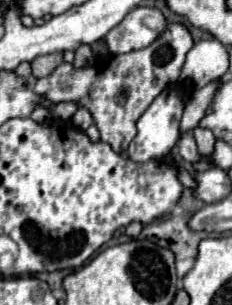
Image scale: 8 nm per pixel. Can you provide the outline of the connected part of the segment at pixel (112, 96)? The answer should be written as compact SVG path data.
M170 22L164 34L160 34L160 38L152 42L152 46L112 56L102 66L80 68L76 72L72 64L60 64L52 74L28 82L28 88L36 96L46 98L54 104L76 102L78 106L86 106L100 130L100 140L110 144L118 154L124 154L128 150L128 144L136 136L136 122L140 114L144 114L144 110L160 92L178 82L180 68L192 46L194 42L190 30L180 22Z

